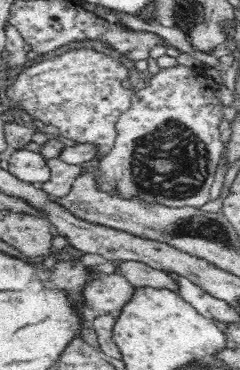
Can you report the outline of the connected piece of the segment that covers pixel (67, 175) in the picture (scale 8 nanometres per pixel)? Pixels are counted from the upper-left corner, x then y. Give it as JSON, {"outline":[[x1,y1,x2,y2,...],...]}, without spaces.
{"outline":[[58,157,48,159,47,166,50,169,50,178,39,184,41,190,54,200,66,196,70,192,73,182,80,176,82,169,78,165,64,163]]}

